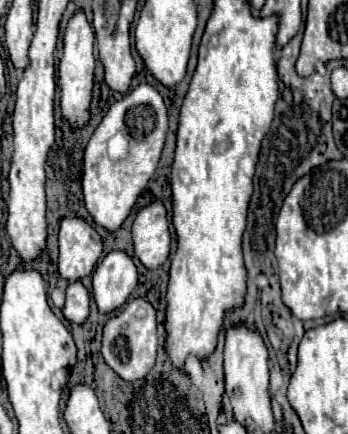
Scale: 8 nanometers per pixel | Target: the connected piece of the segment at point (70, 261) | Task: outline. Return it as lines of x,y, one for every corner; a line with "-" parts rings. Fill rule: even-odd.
65,217
59,229
59,275
79,281
89,275
103,253
99,233
81,217

